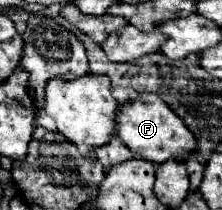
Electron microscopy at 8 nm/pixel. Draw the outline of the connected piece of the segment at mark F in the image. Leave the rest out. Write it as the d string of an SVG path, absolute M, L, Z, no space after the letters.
M141 93L133 101L125 101L117 109L117 137L137 155L153 163L163 163L167 159L183 161L193 149L197 149L195 137L189 133L185 123L171 111L171 107L157 93Z

